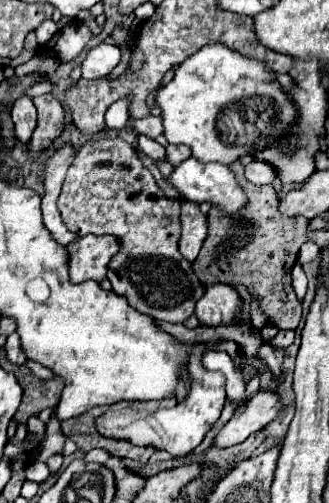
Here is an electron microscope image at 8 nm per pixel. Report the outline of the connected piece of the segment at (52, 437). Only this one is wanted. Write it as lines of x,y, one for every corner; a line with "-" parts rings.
52,408
52,416
50,416
50,422
46,424
46,434
44,434
44,442
40,446
38,460
46,462
48,456
62,452
62,444
64,444
64,432
60,428
60,420
56,418
56,408

